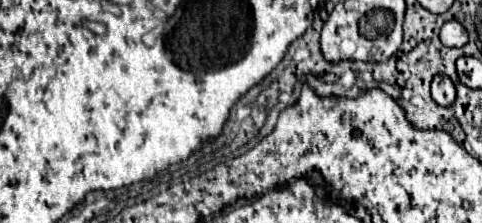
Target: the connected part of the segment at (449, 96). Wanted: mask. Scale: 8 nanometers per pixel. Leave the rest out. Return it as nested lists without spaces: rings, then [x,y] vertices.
[[[435,75],[431,81],[431,97],[435,103],[449,107],[455,101],[455,85],[447,75]]]

